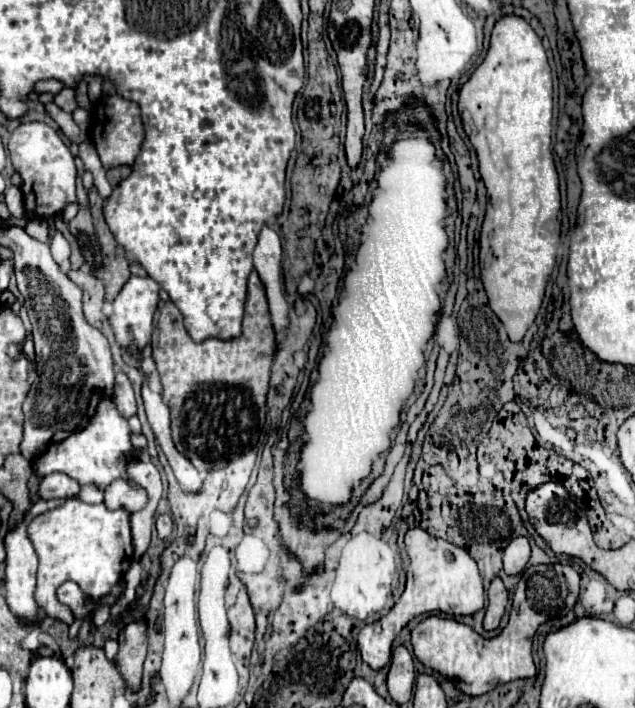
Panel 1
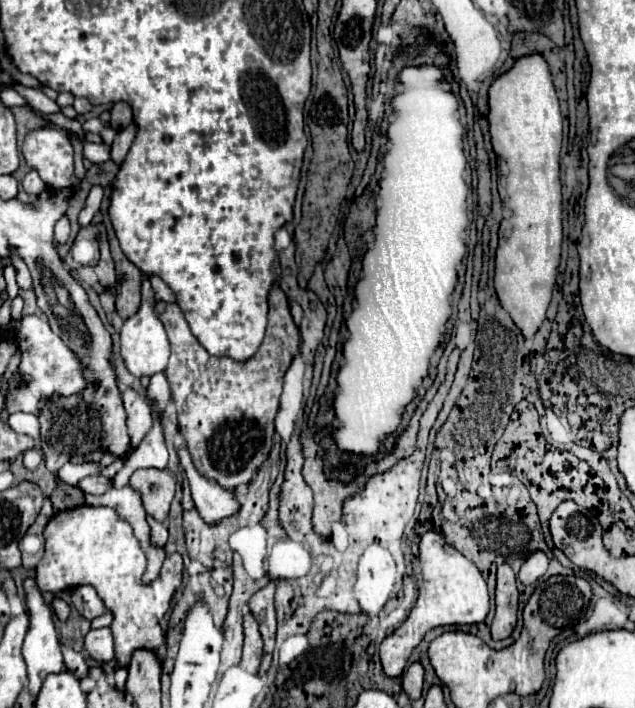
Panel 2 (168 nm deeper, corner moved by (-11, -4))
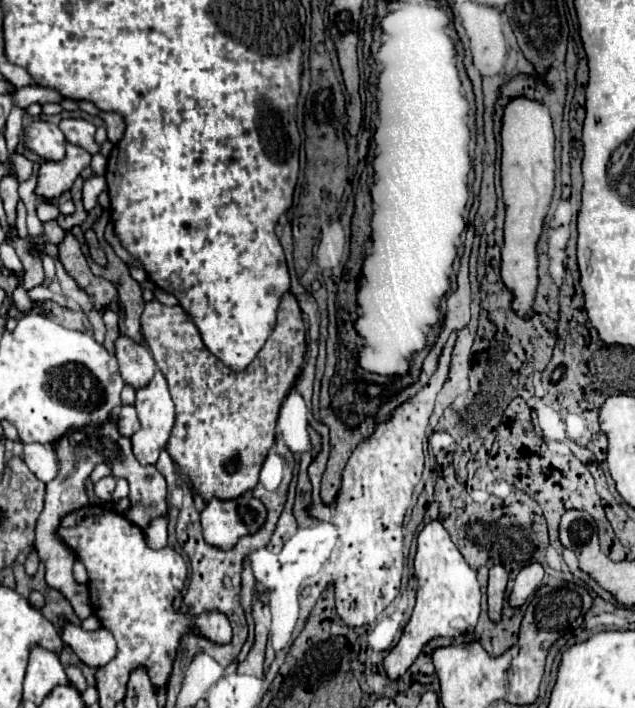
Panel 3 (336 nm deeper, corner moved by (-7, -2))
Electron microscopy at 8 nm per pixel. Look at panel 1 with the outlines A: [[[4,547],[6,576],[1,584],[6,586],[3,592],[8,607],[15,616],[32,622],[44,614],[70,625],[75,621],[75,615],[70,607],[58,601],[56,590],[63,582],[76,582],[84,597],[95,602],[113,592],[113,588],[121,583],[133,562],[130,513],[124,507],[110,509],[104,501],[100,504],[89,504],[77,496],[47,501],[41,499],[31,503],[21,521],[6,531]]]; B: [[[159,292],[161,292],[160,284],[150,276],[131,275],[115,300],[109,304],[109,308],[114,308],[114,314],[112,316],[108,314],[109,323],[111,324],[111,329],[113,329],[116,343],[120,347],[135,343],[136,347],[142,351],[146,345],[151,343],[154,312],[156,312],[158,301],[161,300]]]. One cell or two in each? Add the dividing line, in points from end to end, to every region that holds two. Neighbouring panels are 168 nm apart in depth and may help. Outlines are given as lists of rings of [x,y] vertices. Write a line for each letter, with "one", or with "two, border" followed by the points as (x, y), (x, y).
A: two, border (65, 499), (37, 515), (27, 525), (27, 536), (37, 558), (33, 600), (42, 613)
B: one

